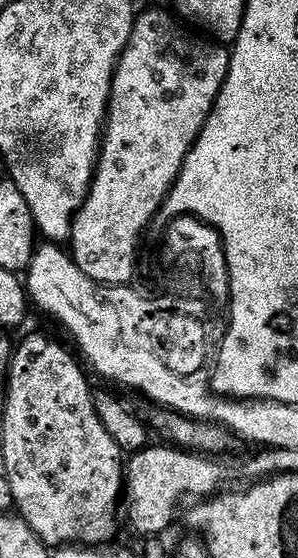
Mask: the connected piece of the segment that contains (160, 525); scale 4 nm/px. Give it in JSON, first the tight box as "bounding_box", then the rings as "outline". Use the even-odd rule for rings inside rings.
{"bounding_box":[123,443,237,535],"outline":[[[150,443],[128,458],[123,469],[123,493],[129,497],[129,525],[137,533],[161,535],[173,521],[173,512],[184,497],[204,499],[220,490],[237,469],[224,460],[178,449],[168,443]]]}

